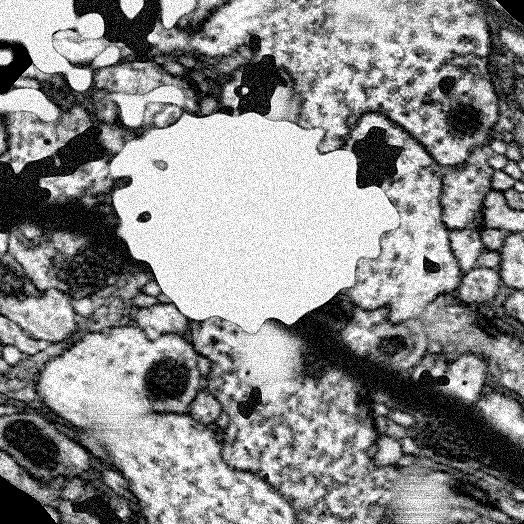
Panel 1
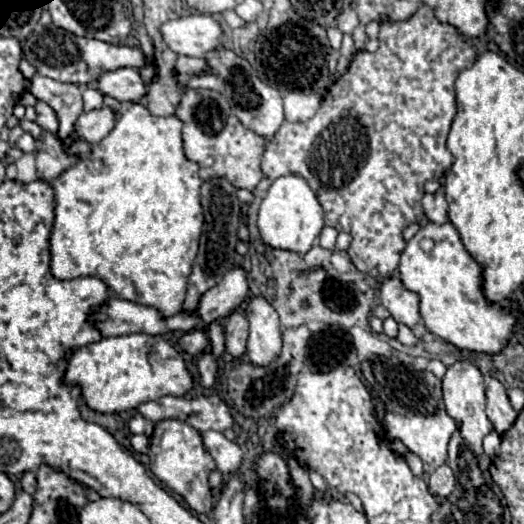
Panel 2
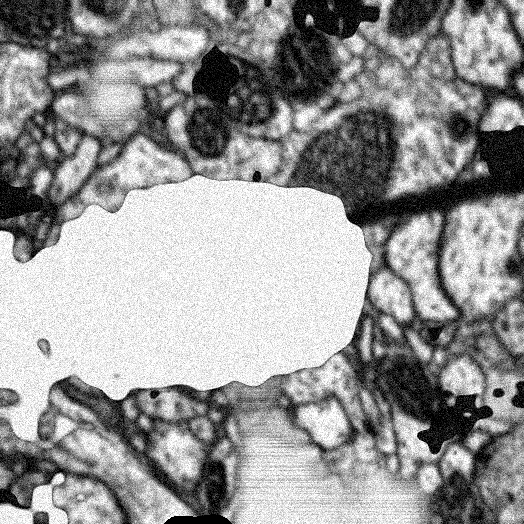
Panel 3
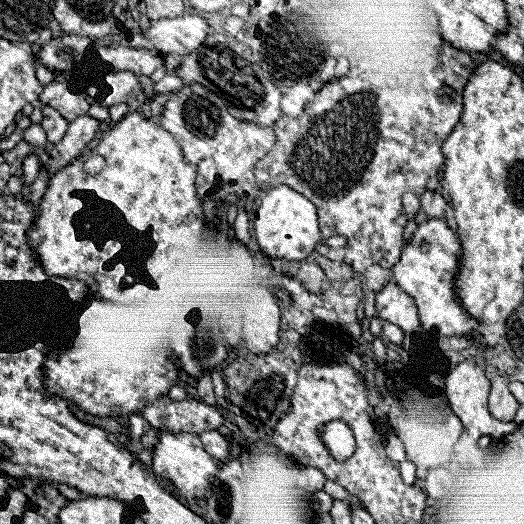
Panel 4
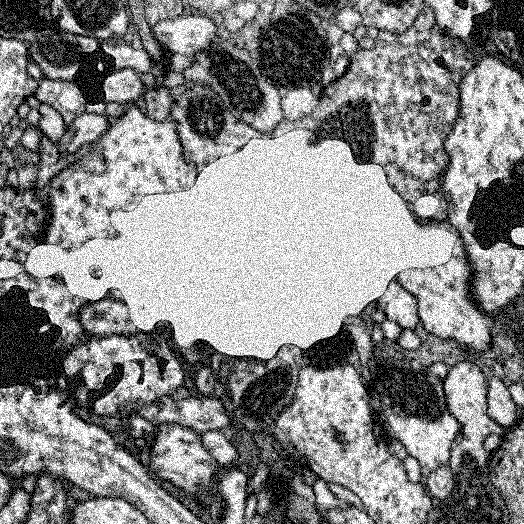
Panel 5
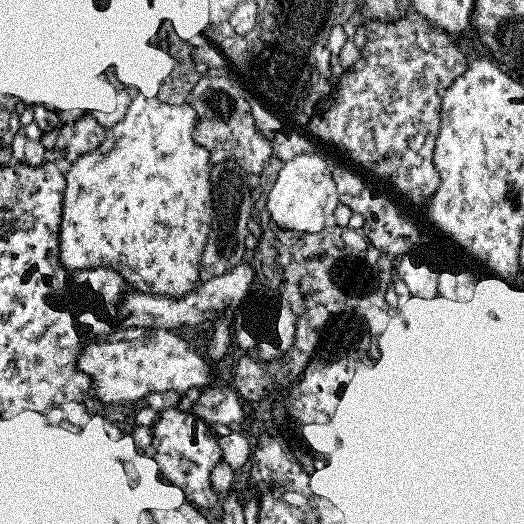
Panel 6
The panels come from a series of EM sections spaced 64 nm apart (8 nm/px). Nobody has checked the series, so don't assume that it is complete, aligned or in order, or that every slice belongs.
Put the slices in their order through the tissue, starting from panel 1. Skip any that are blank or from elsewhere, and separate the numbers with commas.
1, 6, 2, 5, 4, 3

